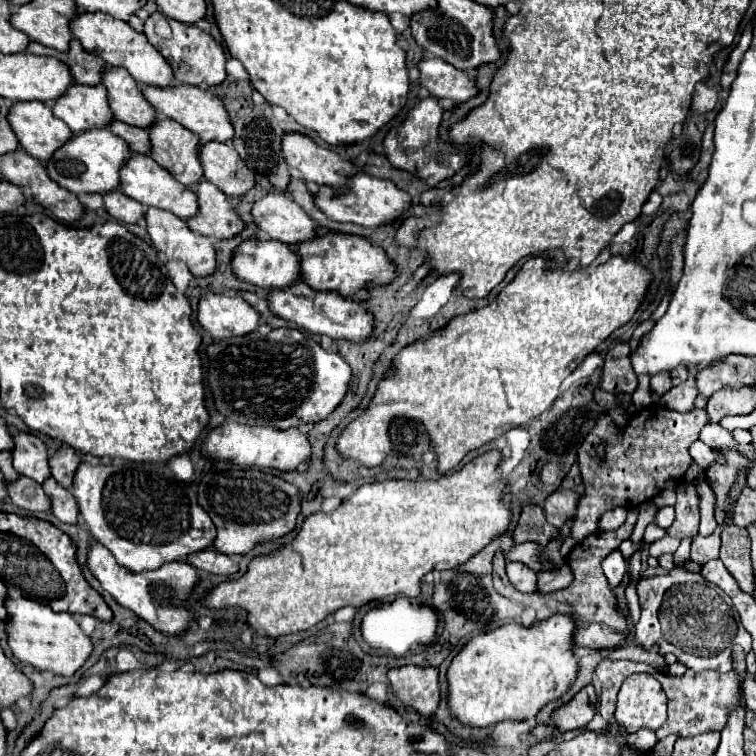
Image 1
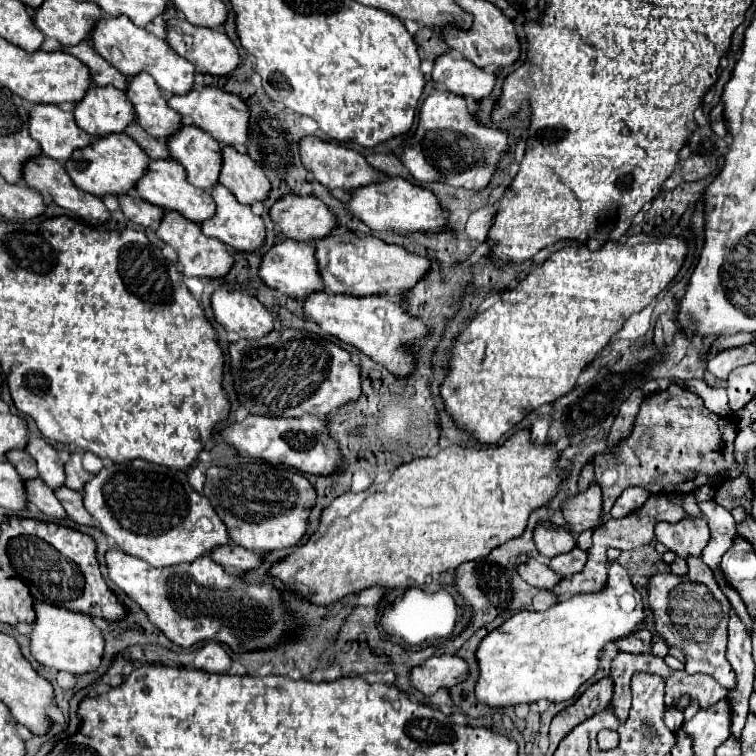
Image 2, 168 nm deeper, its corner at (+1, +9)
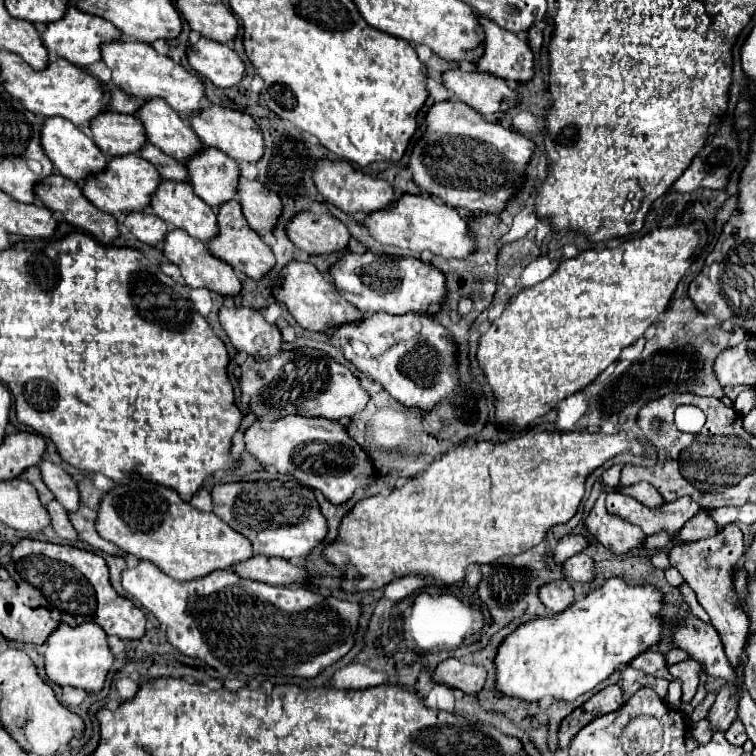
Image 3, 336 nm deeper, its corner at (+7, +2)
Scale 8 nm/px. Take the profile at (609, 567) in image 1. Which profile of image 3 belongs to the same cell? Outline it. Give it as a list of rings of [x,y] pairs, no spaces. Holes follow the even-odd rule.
[[[609,578],[601,588],[591,590],[583,600],[573,602],[565,612],[555,614],[555,616],[545,616],[545,618],[531,620],[531,622],[519,626],[513,634],[509,634],[509,636],[503,640],[503,644],[499,646],[499,654],[495,656],[497,688],[499,688],[503,694],[507,694],[507,696],[521,698],[521,700],[527,700],[527,702],[537,702],[537,700],[541,700],[543,696],[555,696],[555,698],[559,698],[559,700],[575,700],[577,696],[581,696],[581,694],[593,690],[599,682],[607,680],[615,670],[627,666],[635,656],[639,656],[641,652],[645,652],[645,650],[649,650],[651,646],[659,644],[661,634],[663,634],[663,626],[665,626],[665,620],[663,620],[663,616],[661,616],[661,610],[663,610],[663,592],[661,592],[661,588],[651,586],[651,584],[647,584],[647,586],[629,586],[629,584],[625,584],[621,578]]]

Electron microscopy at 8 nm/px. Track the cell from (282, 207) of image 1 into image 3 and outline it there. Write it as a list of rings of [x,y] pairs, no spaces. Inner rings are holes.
[[[301,212],[297,214],[289,226],[287,226],[287,236],[289,240],[299,248],[299,250],[305,250],[309,254],[331,254],[331,252],[341,252],[341,250],[347,250],[349,248],[349,240],[351,240],[351,234],[349,234],[349,228],[335,216],[331,214],[323,214],[323,216],[317,216],[313,212]]]

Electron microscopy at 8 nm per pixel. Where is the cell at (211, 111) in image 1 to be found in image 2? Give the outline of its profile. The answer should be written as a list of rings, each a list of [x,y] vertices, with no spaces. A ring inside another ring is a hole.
[[[205,85],[201,91],[191,89],[185,95],[171,95],[167,99],[167,105],[175,109],[183,119],[191,119],[187,123],[197,125],[205,133],[209,133],[215,141],[221,145],[245,145],[247,141],[247,127],[249,127],[249,109],[247,105],[237,97],[223,89]]]

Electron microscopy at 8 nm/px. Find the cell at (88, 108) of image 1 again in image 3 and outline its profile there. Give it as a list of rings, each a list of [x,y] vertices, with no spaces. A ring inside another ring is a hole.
[[[103,112],[91,122],[93,142],[105,156],[137,154],[147,142],[145,128],[135,116]]]

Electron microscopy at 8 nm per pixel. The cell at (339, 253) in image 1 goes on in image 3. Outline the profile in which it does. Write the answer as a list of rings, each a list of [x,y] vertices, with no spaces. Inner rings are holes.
[[[347,252],[331,270],[327,276],[335,282],[337,292],[351,304],[359,306],[359,310],[369,316],[375,312],[387,312],[387,314],[407,314],[407,312],[419,312],[427,314],[427,308],[431,304],[443,304],[447,296],[447,284],[445,276],[439,268],[433,264],[421,262],[417,258],[391,258],[381,262],[375,254],[357,254]]]

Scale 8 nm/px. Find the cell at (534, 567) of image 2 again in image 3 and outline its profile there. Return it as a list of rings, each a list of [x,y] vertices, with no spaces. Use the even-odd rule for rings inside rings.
[[[557,580],[545,584],[539,592],[539,598],[551,612],[563,612],[573,604],[573,588],[567,580]]]

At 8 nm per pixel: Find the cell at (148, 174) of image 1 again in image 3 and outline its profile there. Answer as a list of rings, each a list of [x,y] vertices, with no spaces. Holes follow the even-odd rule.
[[[163,180],[159,192],[155,192],[155,200],[151,200],[151,208],[169,228],[181,228],[201,242],[209,242],[219,234],[215,212],[195,196],[187,182]]]

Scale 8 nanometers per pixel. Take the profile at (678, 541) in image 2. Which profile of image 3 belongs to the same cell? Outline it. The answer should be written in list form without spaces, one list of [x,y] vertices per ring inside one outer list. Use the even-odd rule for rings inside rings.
[[[727,524],[725,530],[719,530],[715,536],[703,538],[699,542],[677,544],[669,552],[671,566],[675,566],[685,578],[685,582],[693,588],[693,592],[697,594],[697,602],[705,608],[713,628],[719,632],[725,654],[731,660],[733,668],[735,664],[739,664],[747,640],[747,612],[739,596],[735,596],[737,592],[733,586],[733,574],[741,566],[744,554],[744,536],[737,524]]]

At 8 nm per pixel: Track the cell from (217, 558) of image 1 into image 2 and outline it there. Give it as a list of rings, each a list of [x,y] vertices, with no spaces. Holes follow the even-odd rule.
[[[227,543],[227,545],[221,545],[221,547],[213,549],[209,553],[209,557],[215,563],[219,563],[221,567],[225,567],[225,571],[229,571],[229,573],[255,569],[261,563],[261,553],[259,551],[249,551],[249,549],[243,549],[239,545],[233,545],[233,543]]]

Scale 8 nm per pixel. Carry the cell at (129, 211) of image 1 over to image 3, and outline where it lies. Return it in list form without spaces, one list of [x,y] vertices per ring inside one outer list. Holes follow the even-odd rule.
[[[131,212],[131,216],[127,216],[125,220],[125,226],[147,246],[159,246],[167,232],[169,232],[169,226],[159,220],[155,214],[149,214],[149,212]]]

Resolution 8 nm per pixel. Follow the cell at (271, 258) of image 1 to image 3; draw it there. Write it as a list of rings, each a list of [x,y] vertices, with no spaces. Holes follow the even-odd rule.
[[[289,262],[283,268],[283,278],[273,290],[273,294],[281,304],[287,306],[289,314],[297,320],[297,324],[311,332],[329,332],[331,328],[335,330],[343,324],[355,324],[365,318],[359,308],[355,308],[353,304],[343,300],[343,296],[339,296],[335,284],[325,274],[321,274],[311,262]]]

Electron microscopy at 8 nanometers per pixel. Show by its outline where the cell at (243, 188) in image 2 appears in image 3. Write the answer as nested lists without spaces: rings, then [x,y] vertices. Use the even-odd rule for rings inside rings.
[[[239,180],[239,204],[243,208],[243,214],[249,222],[249,226],[259,234],[265,236],[267,232],[273,232],[279,216],[283,214],[281,198],[265,188],[257,180]]]

